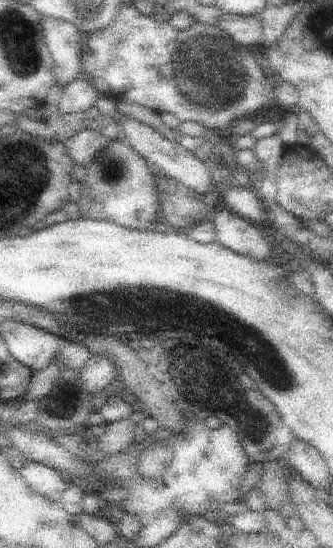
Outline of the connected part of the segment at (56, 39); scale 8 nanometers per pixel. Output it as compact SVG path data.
M44 16L41 26L55 63L53 85L65 88L83 74L81 45L84 35L72 22L55 17Z

